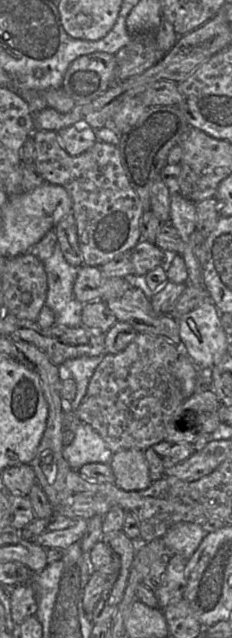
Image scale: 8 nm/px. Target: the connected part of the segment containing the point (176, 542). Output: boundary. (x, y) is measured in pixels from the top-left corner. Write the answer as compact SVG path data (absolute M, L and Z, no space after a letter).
M178 522L169 528L162 540L170 554L179 555L188 561L207 534L201 525Z

